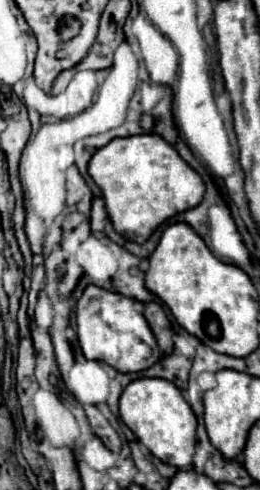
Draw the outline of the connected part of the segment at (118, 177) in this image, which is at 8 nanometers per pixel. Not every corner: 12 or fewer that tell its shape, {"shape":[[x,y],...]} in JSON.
{"shape":[[155,133],[113,139],[89,173],[135,243],[197,207],[201,175]]}

